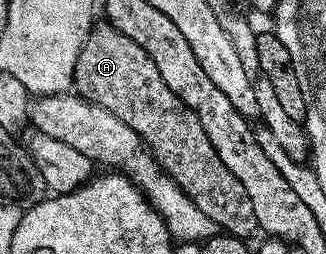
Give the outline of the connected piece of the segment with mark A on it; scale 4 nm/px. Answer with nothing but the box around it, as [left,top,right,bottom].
[74,21,257,237]

